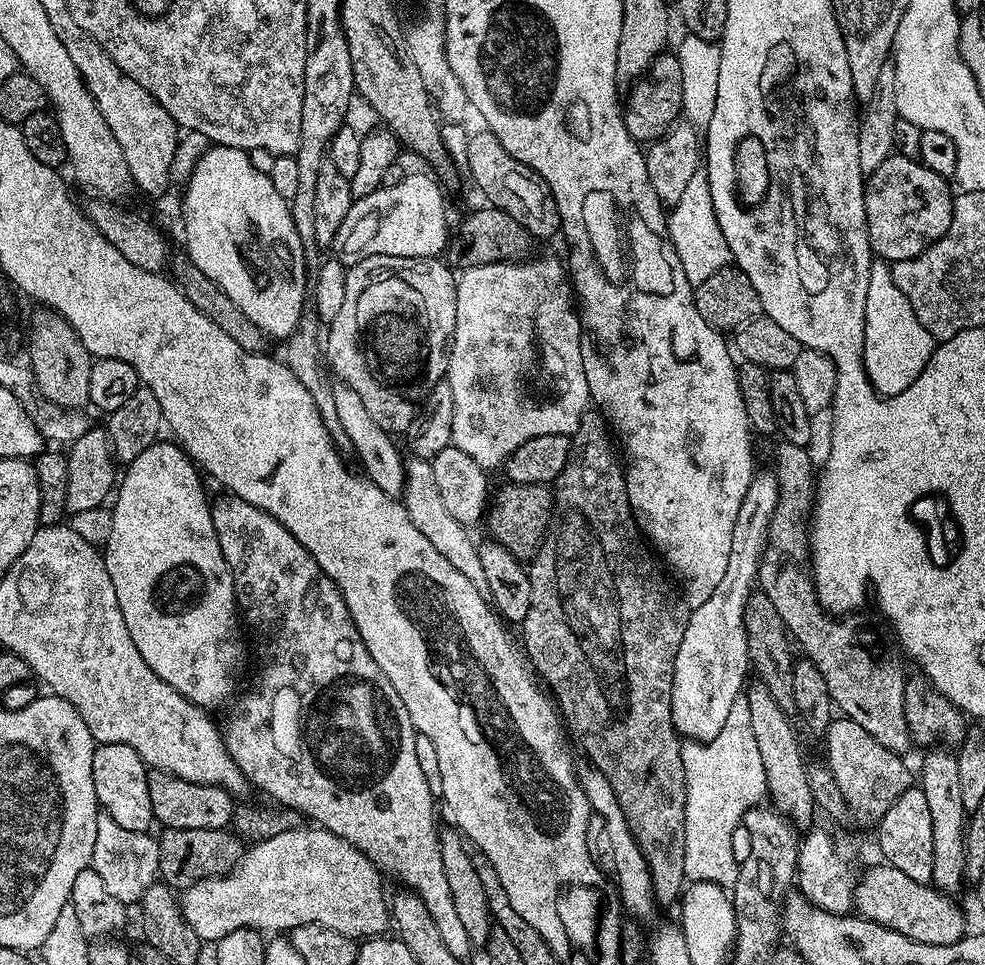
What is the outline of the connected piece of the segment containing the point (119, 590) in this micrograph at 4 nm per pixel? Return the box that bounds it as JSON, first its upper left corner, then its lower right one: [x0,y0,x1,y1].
[102,443,241,710]

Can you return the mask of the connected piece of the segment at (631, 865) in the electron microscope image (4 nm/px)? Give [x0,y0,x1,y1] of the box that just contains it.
[578,766,657,916]

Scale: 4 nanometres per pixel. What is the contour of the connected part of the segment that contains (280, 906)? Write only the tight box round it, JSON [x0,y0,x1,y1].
[180,826,390,942]

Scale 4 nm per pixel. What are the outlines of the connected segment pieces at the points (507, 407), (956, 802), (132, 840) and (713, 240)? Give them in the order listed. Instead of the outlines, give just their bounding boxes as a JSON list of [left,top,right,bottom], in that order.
[[448,256,590,470],[918,746,968,894],[91,814,160,906],[667,166,732,285]]

